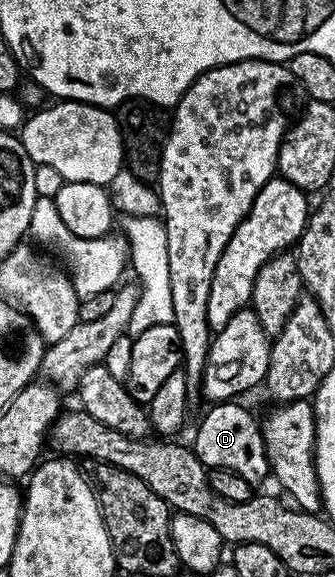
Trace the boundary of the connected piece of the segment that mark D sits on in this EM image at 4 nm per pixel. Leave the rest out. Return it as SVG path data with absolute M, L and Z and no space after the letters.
M236 400L218 402L209 405L200 427L196 430L194 449L202 464L213 470L229 470L238 472L242 480L246 480L253 488L269 477L268 457L264 447L264 432L261 423L241 403Z

